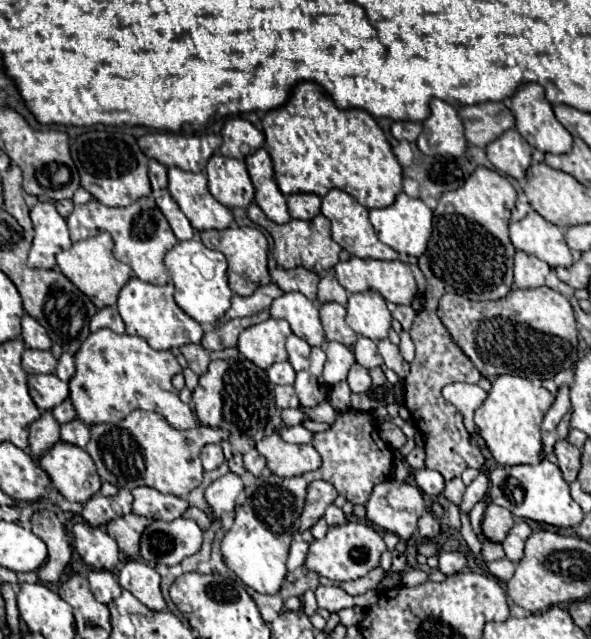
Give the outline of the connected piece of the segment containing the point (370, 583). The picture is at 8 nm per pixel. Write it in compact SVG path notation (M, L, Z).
M374 568L372 572L368 572L368 576L362 576L358 580L352 580L352 582L332 582L328 578L320 578L320 584L322 586L332 586L336 584L338 588L346 590L350 596L358 596L358 594L364 594L368 590L374 590L380 586L380 580L384 578L384 570L382 568Z

